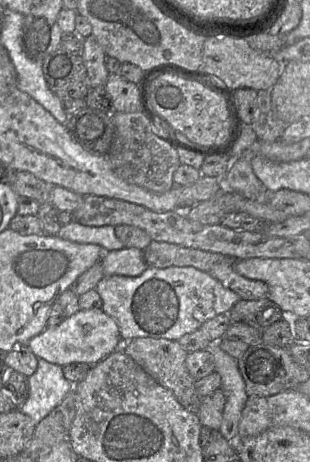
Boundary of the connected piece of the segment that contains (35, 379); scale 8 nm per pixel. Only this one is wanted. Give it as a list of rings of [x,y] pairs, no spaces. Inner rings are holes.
[[[38,358],[37,370],[28,377],[29,396],[25,403],[18,407],[28,415],[35,424],[45,418],[54,408],[62,403],[64,398],[71,392],[73,383],[66,380],[62,367]]]

